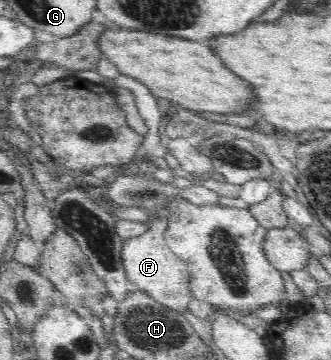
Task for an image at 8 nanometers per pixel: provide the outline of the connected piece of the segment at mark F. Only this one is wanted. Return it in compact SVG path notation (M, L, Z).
M167 215L156 216L146 233L128 238L122 247L122 264L128 280L138 289L146 291L158 304L172 309L172 312L184 314L188 311L190 301L193 301L190 293L190 272L187 264L172 253L166 244L168 221Z

